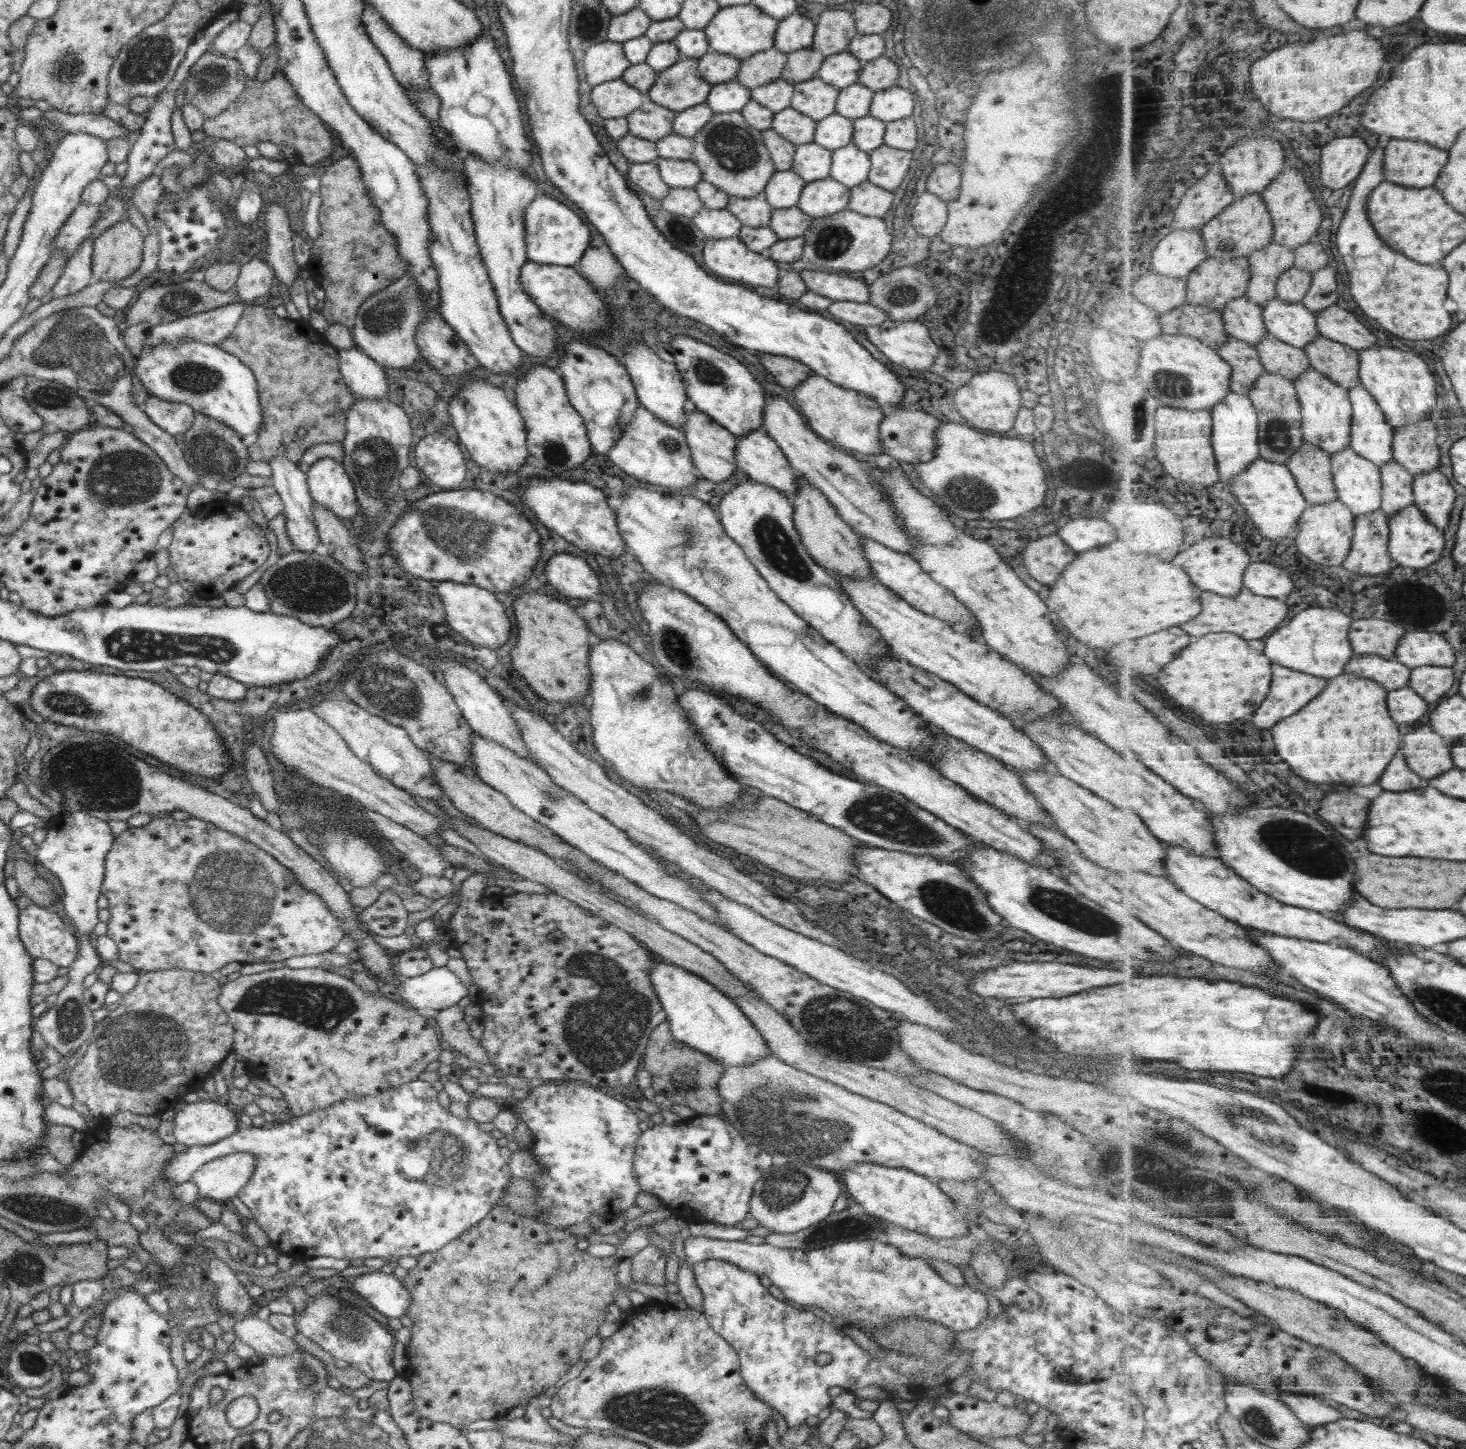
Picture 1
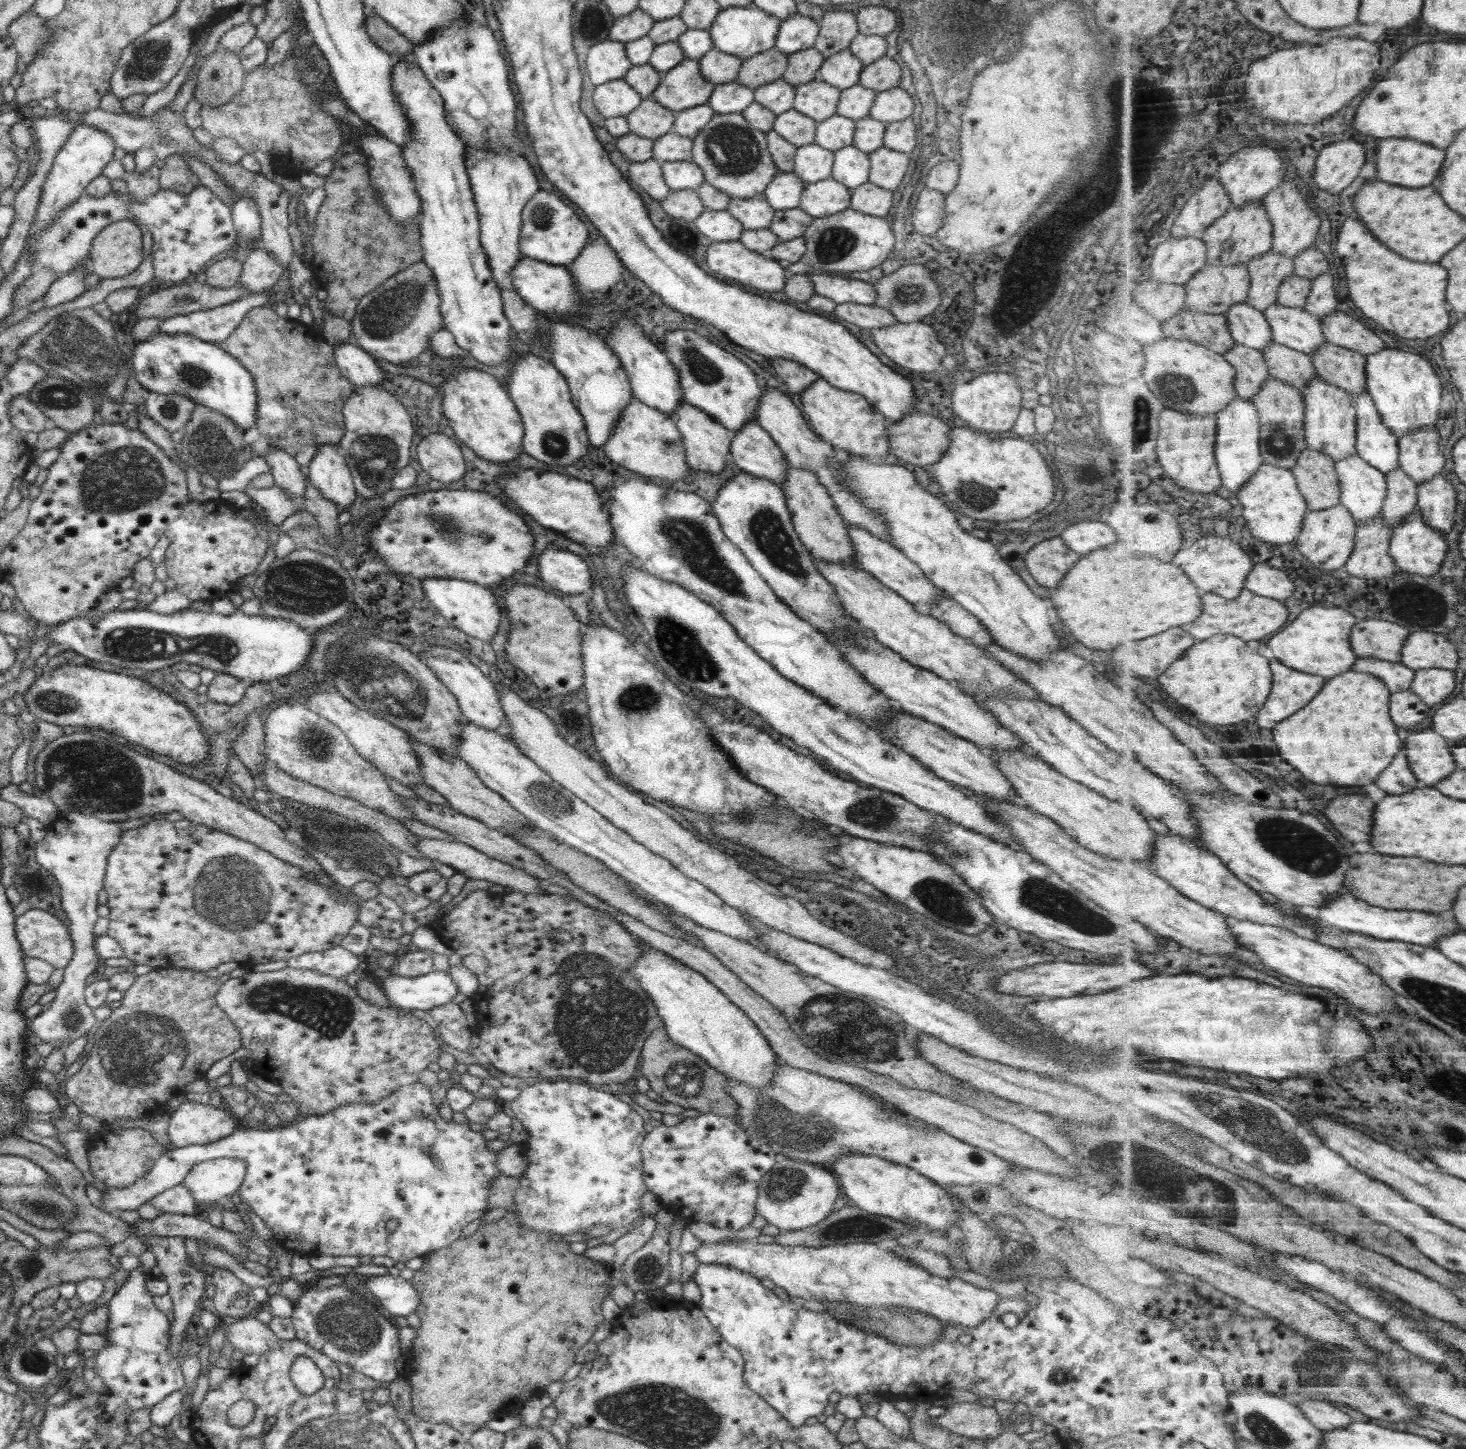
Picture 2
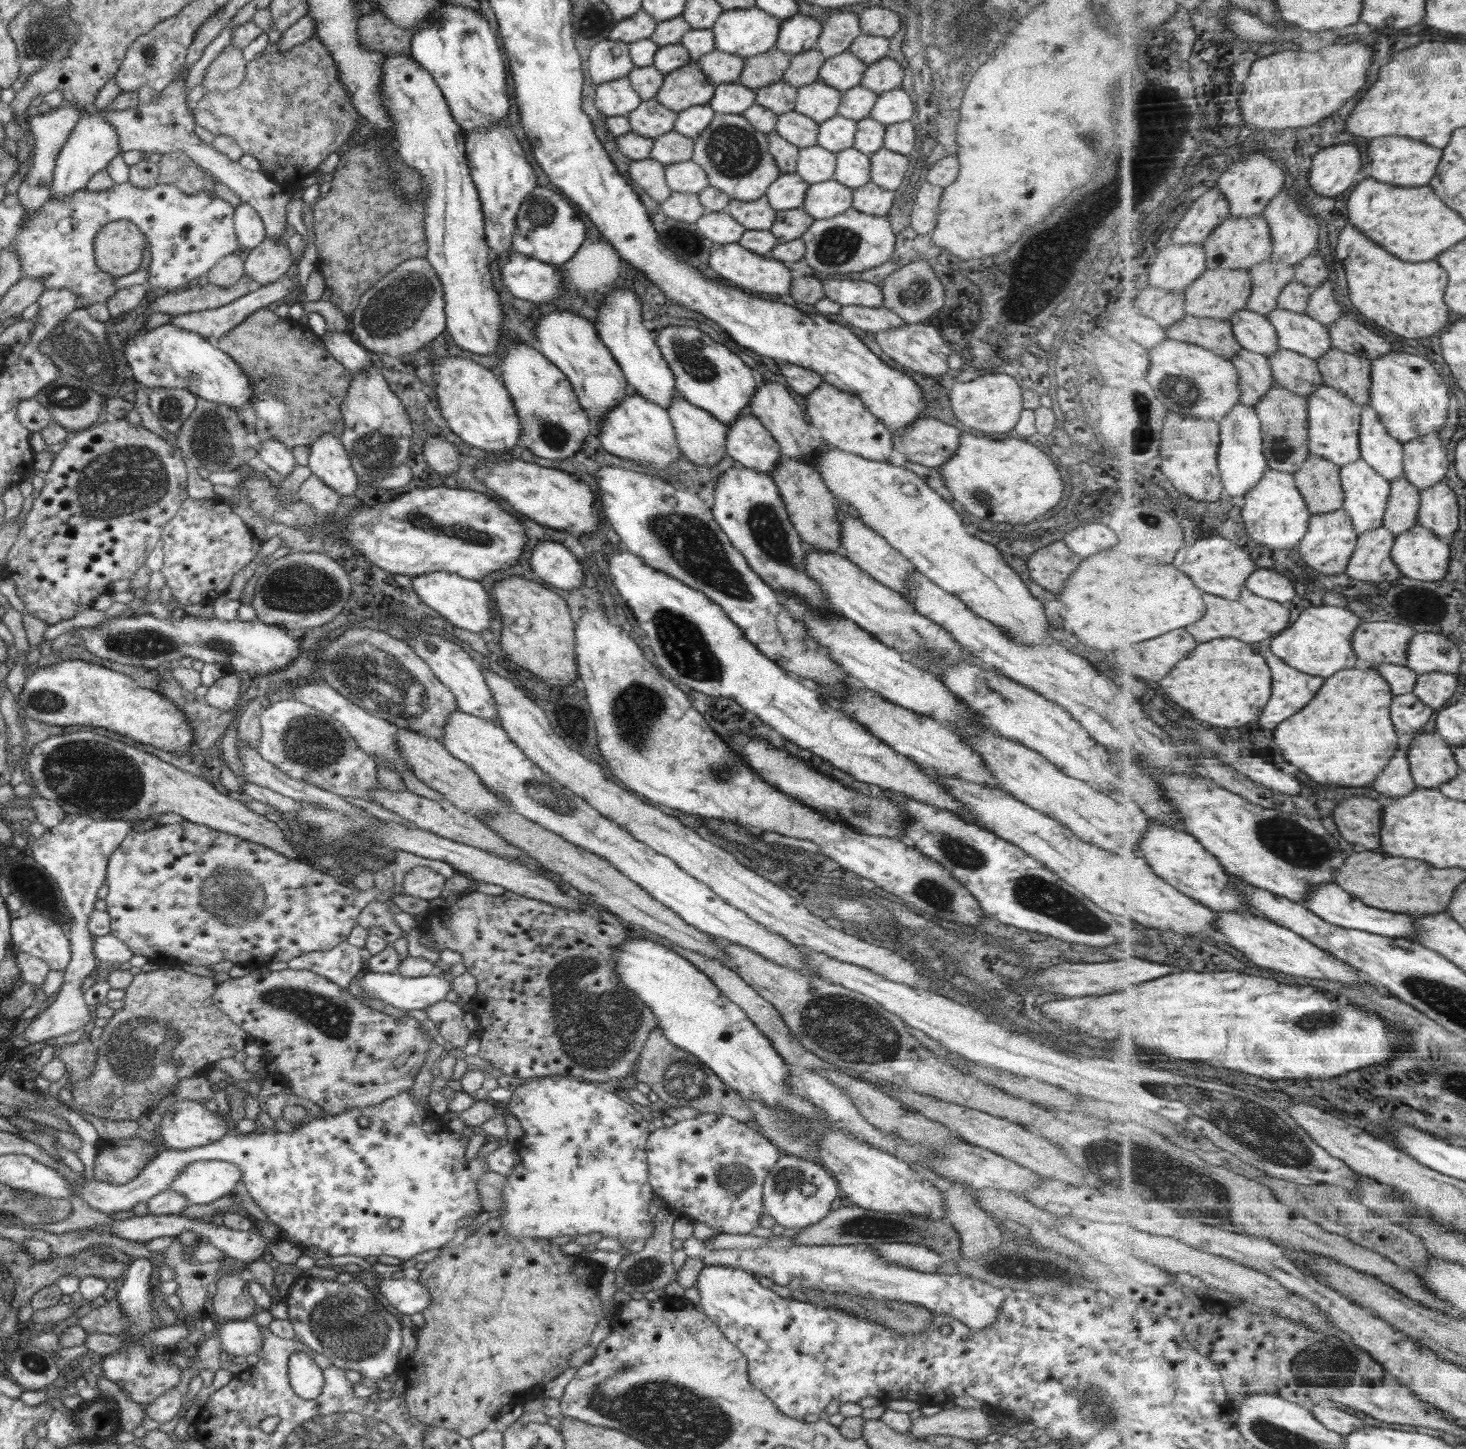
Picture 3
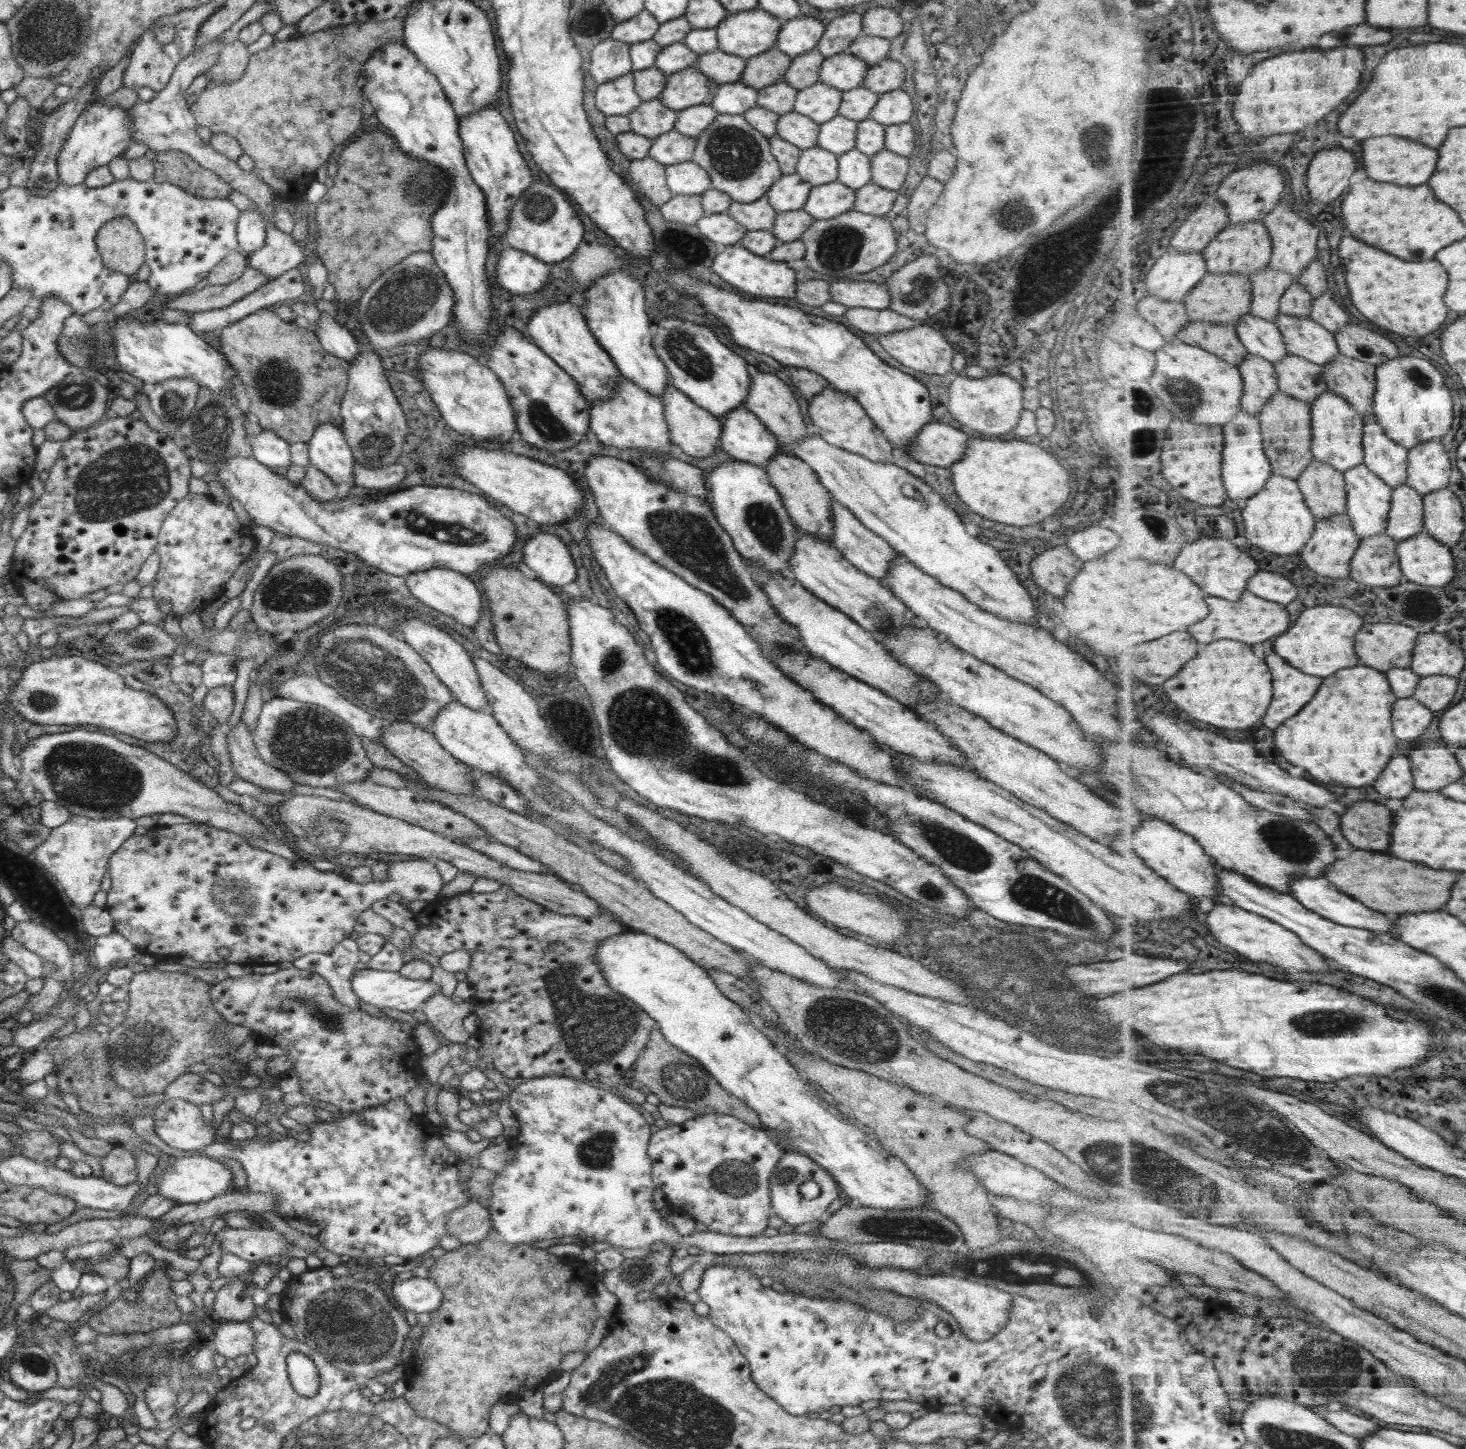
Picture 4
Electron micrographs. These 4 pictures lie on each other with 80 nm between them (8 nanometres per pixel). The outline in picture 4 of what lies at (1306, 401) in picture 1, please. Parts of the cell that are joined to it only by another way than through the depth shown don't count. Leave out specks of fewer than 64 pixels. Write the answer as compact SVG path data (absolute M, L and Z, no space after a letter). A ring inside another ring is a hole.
M1326 391L1313 405L1313 428L1315 443L1313 451L1319 461L1339 468L1345 474L1351 468L1364 464L1367 449L1365 448L1365 414L1352 406L1349 400L1334 391Z

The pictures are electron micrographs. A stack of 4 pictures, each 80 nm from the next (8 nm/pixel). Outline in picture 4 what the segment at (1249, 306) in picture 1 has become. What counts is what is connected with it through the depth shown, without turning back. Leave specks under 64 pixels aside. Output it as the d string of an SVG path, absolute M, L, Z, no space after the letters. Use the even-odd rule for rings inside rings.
M1254 313L1244 315L1237 324L1237 331L1252 354L1267 358L1273 363L1280 362L1291 354L1280 327L1267 318Z

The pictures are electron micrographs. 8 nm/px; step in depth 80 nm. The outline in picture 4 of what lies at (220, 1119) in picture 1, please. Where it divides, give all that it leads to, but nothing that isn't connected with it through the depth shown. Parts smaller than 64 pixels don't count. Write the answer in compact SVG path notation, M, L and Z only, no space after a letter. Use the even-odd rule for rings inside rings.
M166 1099L155 1110L156 1134L172 1148L200 1150L216 1141L216 1125L202 1119L199 1106L186 1100Z

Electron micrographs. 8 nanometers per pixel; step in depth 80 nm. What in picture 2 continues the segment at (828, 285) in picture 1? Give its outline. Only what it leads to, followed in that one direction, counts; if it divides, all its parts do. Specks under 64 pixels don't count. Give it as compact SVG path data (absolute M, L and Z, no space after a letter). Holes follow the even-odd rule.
M817 271L807 276L814 283L815 294L826 296L837 304L851 302L874 305L877 297L873 285L862 280Z

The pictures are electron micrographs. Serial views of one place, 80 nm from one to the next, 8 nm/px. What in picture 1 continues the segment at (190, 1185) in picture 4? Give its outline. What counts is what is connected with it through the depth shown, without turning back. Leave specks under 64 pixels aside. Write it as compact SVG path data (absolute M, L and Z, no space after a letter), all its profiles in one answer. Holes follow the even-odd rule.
M236 1152L228 1156L222 1156L202 1165L200 1169L194 1172L190 1181L194 1181L199 1188L199 1196L202 1198L212 1198L217 1202L223 1202L227 1198L237 1196L237 1192L245 1185L254 1173L256 1162L252 1154L248 1152Z

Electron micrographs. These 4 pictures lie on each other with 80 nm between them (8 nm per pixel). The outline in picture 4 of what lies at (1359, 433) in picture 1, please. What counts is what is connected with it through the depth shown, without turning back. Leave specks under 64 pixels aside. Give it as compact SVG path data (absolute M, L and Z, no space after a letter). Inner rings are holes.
M1375 414L1368 415L1365 420L1367 454L1364 462L1394 488L1406 484L1410 476L1410 449L1390 438Z

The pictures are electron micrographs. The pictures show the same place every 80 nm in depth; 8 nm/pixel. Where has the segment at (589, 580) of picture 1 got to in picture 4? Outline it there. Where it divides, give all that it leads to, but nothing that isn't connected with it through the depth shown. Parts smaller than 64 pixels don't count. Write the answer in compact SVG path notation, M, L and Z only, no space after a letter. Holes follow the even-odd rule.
M536 534L524 544L522 564L534 571L536 580L547 587L563 587L576 582L576 560L572 552L552 534Z

